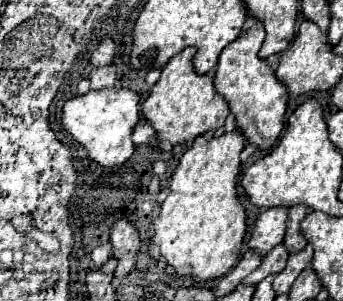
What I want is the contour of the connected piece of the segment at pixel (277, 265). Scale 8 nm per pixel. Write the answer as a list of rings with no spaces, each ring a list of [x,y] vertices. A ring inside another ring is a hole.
[[[284,244],[274,246],[274,248],[266,254],[266,258],[262,260],[262,264],[260,264],[252,274],[248,274],[248,278],[244,280],[244,284],[258,284],[258,282],[262,282],[266,276],[270,276],[270,274],[274,274],[274,272],[282,272],[284,266],[286,266],[288,254],[290,254],[290,252],[288,252],[288,248],[286,248]]]

